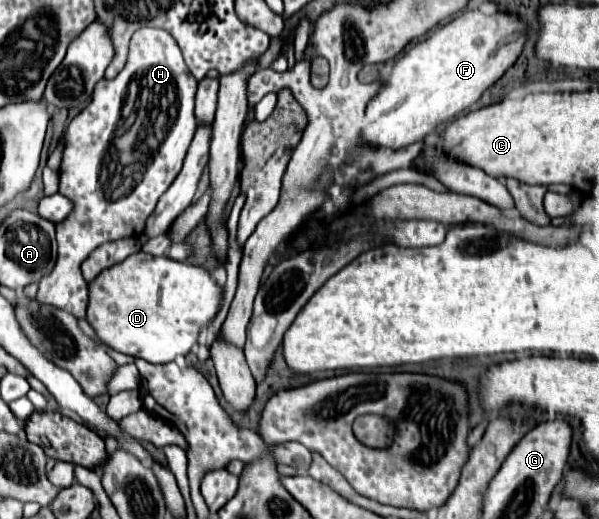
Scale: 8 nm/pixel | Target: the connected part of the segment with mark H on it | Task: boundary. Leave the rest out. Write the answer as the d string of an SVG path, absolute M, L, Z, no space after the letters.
M141 27L135 31L129 45L129 59L125 69L115 79L101 79L95 85L91 103L69 123L65 129L63 161L61 161L61 183L59 193L75 203L75 209L67 221L57 227L59 257L55 269L41 279L35 301L51 305L61 311L71 311L75 319L85 319L89 303L89 283L81 275L81 263L103 243L117 241L119 237L133 237L143 231L147 217L153 213L155 203L171 181L179 175L187 149L195 135L195 91L197 81L191 77L183 63L181 49L175 39L157 27Z

